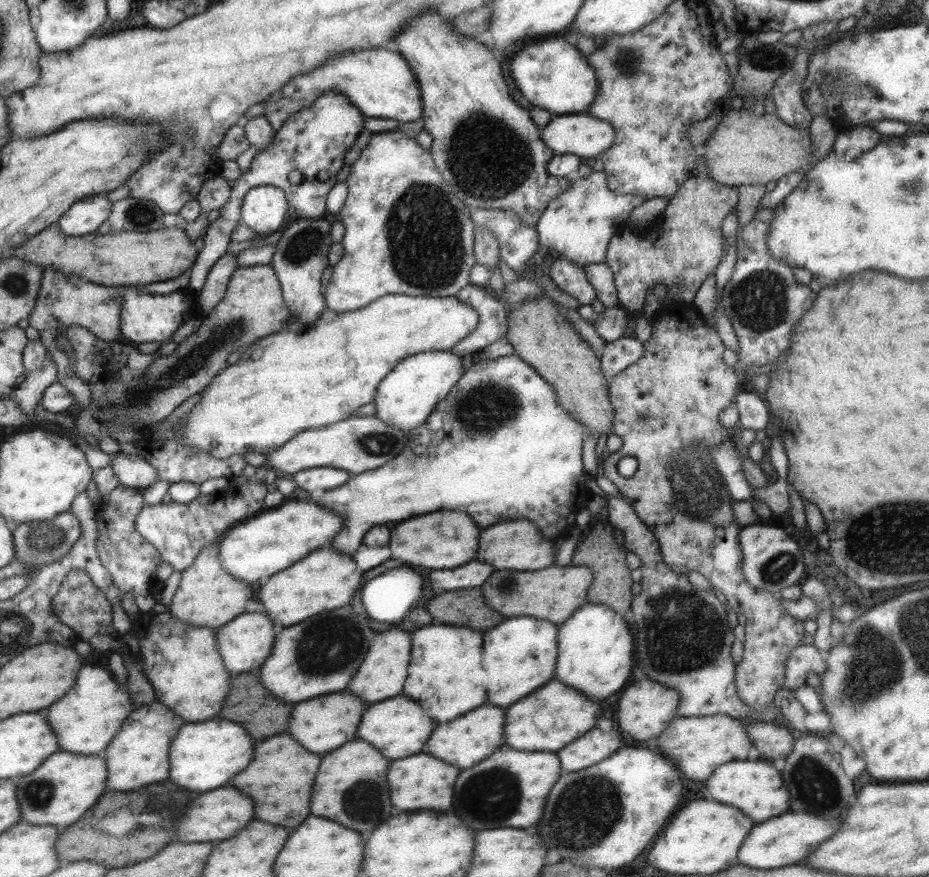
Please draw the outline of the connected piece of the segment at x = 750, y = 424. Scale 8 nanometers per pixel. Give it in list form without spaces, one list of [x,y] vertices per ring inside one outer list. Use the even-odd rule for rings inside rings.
[[[740,392],[736,395],[735,405],[739,412],[738,425],[742,429],[765,430],[768,422],[772,421],[768,401],[754,392]]]

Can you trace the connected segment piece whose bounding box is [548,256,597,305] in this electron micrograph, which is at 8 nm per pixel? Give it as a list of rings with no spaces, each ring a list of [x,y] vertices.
[[[560,256],[551,262],[549,276],[558,288],[571,297],[578,299],[580,305],[591,305],[597,298],[594,287],[588,281],[585,267],[576,262]]]

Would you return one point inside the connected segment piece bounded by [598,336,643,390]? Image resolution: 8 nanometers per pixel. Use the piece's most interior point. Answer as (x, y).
(616, 356)

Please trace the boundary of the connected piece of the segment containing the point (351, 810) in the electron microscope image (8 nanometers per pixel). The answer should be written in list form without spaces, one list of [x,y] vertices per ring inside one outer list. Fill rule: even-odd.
[[[366,740],[346,742],[346,746],[322,758],[312,788],[312,802],[310,802],[312,814],[330,818],[356,832],[374,830],[378,824],[398,814],[388,796],[386,770],[388,770],[388,758],[382,756],[382,752],[370,742]]]

